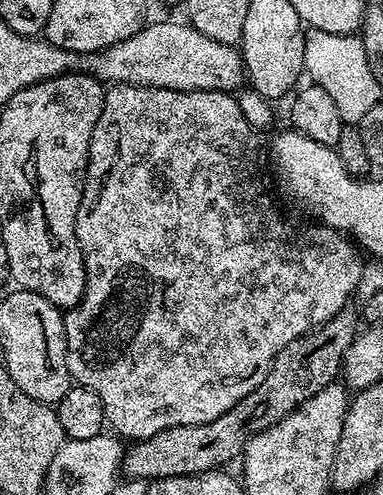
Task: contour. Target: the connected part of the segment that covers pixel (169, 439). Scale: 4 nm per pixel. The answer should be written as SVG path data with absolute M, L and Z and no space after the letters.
M347 305L336 317L332 317L323 327L315 327L296 341L284 345L274 359L272 369L248 397L236 401L228 413L220 413L216 421L204 421L204 425L180 425L164 429L152 437L135 442L125 448L122 456L121 474L130 479L167 479L181 475L199 475L205 471L225 468L239 458L242 448L256 433L276 425L288 413L292 413L304 401L316 397L320 389L339 378L342 359L348 345L360 330L360 315L353 306Z

